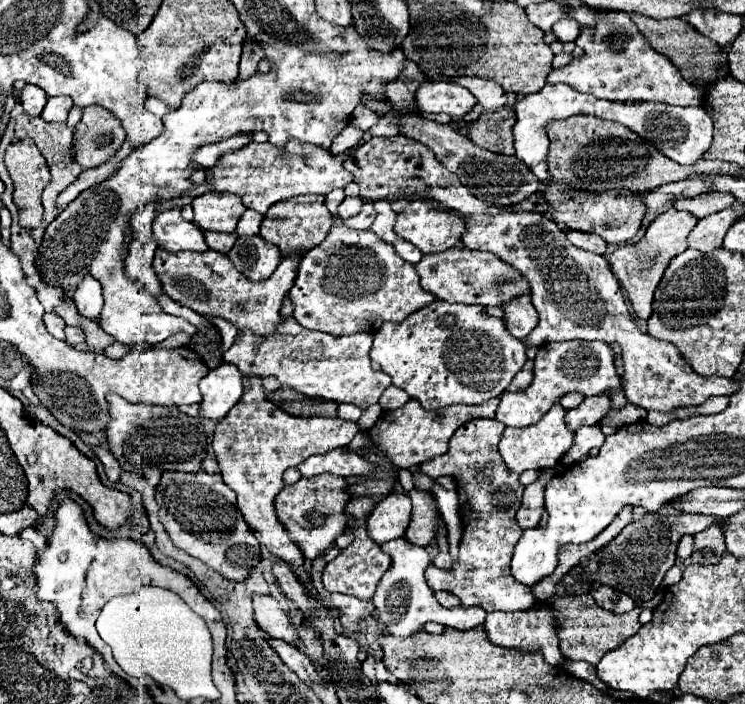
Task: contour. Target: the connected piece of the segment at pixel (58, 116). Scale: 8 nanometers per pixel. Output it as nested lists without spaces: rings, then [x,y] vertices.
[[[49,97],[45,109],[41,111],[41,117],[45,121],[67,121],[67,113],[73,107],[73,101],[69,97]]]

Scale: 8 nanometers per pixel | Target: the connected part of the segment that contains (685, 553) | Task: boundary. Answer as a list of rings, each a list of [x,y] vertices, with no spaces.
[[[685,535],[685,537],[679,541],[677,557],[679,557],[679,561],[685,561],[691,553],[693,553],[693,537],[691,537],[691,535]]]

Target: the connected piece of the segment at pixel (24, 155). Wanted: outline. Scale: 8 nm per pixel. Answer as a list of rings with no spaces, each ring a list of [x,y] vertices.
[[[23,139],[19,143],[13,143],[7,147],[5,153],[5,167],[13,179],[15,191],[13,191],[13,203],[19,209],[19,225],[25,229],[35,229],[41,223],[43,217],[43,205],[41,205],[41,191],[45,189],[45,185],[49,183],[49,167],[43,159],[43,155],[39,153],[39,149],[35,147],[33,139]]]

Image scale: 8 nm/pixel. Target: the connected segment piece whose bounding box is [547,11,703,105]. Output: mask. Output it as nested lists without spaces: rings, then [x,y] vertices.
[[[605,11],[599,15],[595,29],[583,27],[575,39],[581,55],[575,57],[567,67],[553,69],[547,83],[567,83],[579,93],[591,93],[599,99],[609,101],[653,101],[667,105],[701,105],[703,93],[685,81],[679,69],[661,53],[653,51],[641,37],[639,29],[625,11]]]

